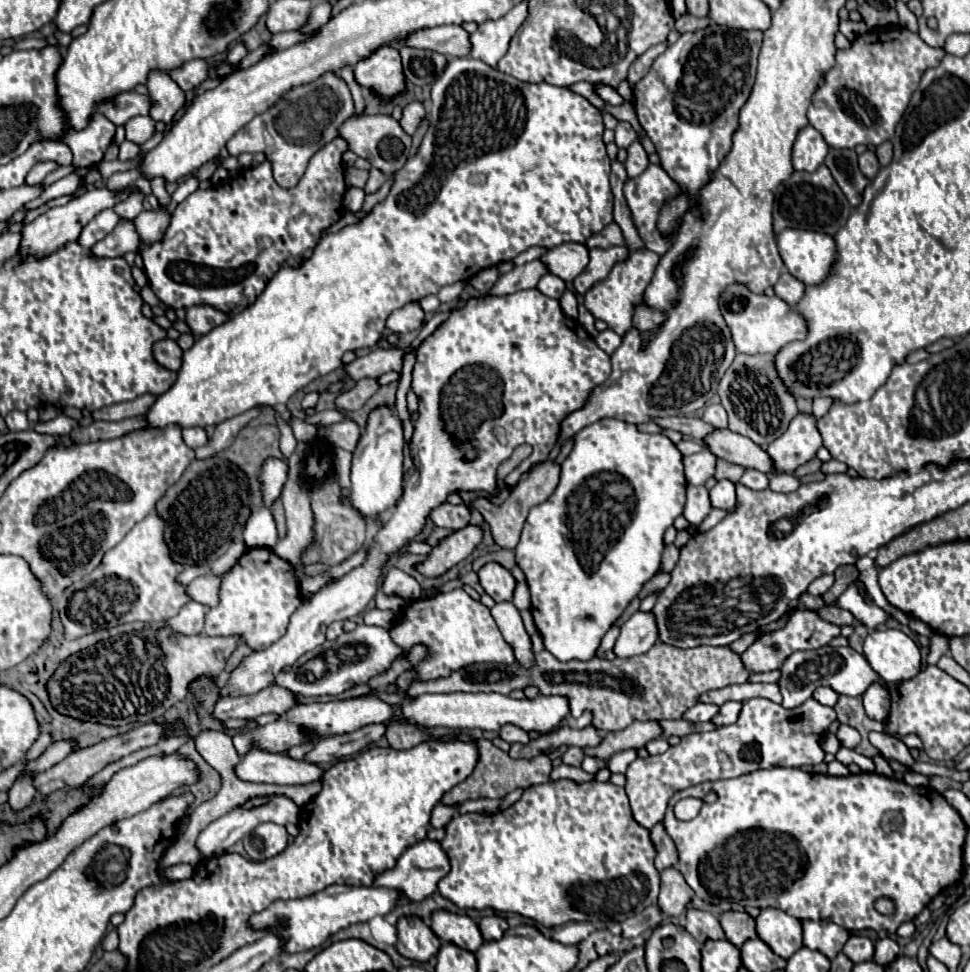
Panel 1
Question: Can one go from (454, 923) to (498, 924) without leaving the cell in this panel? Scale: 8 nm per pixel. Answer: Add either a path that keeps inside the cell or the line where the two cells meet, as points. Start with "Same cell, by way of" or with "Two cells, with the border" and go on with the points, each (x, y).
Two cells, with the border (478, 923), (478, 926), (480, 927), (480, 932), (482, 933), (482, 936), (484, 937), (485, 941)

